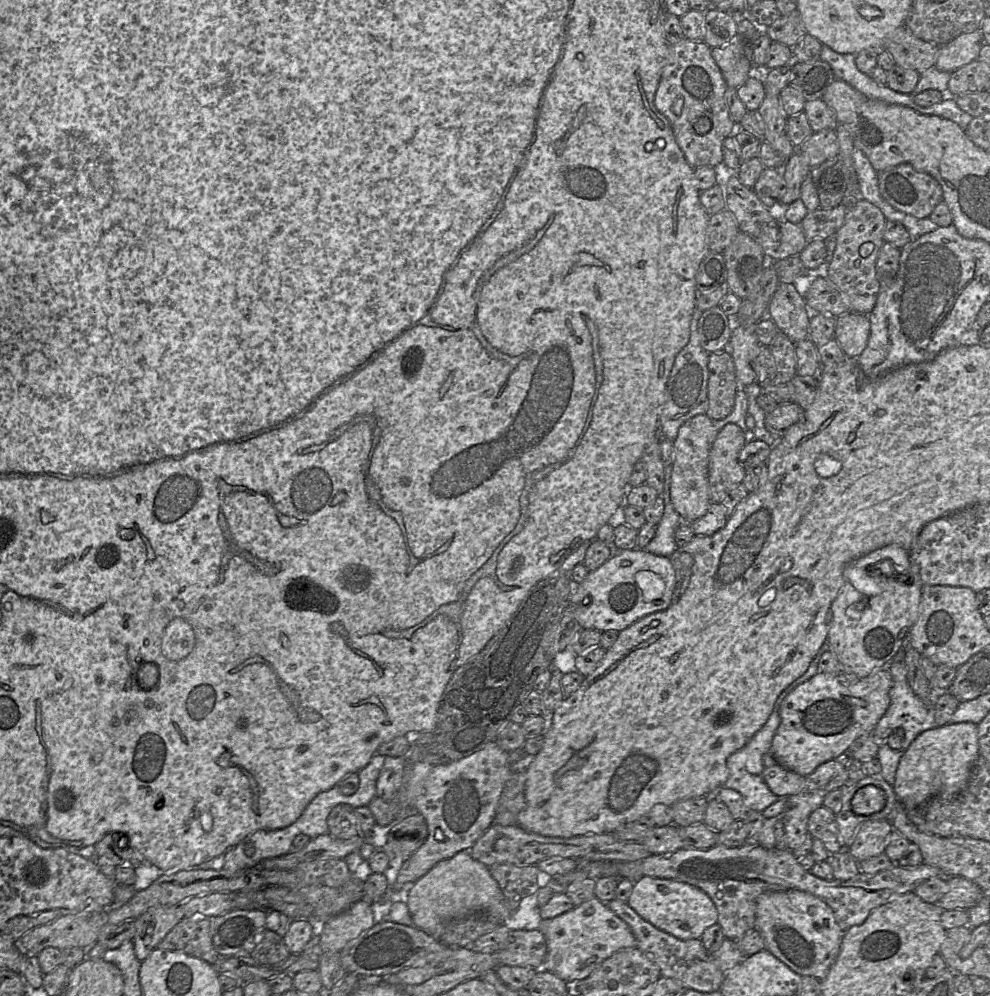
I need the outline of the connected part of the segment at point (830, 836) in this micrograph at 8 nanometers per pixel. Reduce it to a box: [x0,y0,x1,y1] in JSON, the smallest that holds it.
[808,806,844,854]

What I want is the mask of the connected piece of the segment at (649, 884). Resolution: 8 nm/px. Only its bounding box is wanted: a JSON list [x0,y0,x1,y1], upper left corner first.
[628,876,718,939]

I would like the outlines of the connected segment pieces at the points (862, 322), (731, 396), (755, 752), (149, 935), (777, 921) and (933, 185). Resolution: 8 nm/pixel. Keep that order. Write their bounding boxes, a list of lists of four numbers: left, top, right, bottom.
[[834,312,870,359],[708,350,740,420],[724,640,829,813],[133,905,181,962],[755,890,845,980],[878,163,943,218]]

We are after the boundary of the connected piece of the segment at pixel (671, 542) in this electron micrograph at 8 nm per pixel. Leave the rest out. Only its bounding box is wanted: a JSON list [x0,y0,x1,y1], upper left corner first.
[644,465,684,557]

